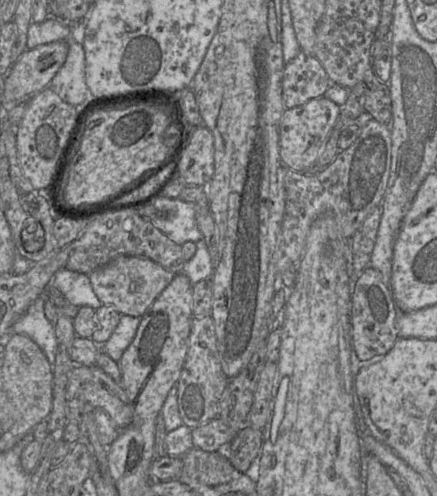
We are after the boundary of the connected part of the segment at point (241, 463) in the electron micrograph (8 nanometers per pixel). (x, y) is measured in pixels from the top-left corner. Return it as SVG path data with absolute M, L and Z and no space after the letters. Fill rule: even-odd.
M247 426L225 448L225 456L235 469L246 473L256 457L260 456L263 442L263 431Z

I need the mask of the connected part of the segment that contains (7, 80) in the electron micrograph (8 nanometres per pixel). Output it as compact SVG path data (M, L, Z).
M56 41L25 50L13 63L9 72L2 77L2 108L8 111L21 102L29 101L35 94L47 88L52 78L64 64L68 49L65 42Z

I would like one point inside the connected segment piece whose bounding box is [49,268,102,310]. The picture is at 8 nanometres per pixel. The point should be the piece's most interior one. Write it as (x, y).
(75, 286)

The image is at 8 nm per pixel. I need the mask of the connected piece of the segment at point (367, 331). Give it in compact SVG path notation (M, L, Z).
M367 266L357 280L351 298L352 348L361 361L386 355L392 349L398 339L395 318L391 289L384 283L378 270Z

